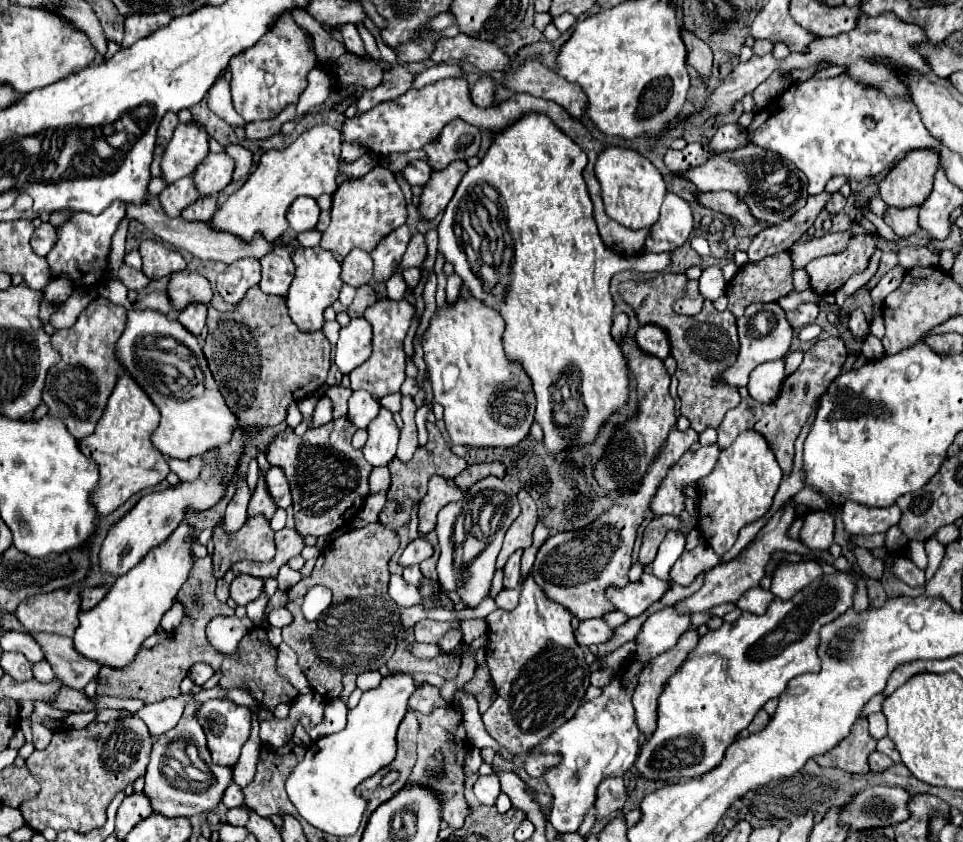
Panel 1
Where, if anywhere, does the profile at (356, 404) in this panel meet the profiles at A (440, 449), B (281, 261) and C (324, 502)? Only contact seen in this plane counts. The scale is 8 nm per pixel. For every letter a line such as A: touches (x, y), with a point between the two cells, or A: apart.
A: apart
B: apart
C: touches (352, 422)

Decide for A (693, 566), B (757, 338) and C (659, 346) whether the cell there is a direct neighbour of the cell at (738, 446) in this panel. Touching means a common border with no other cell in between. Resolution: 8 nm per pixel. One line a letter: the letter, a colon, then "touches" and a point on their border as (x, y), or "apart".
A: touches (711, 548)
B: apart
C: apart

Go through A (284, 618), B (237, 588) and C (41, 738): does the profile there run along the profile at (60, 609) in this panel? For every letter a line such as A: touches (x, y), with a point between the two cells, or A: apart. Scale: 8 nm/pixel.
A: apart
B: apart
C: apart

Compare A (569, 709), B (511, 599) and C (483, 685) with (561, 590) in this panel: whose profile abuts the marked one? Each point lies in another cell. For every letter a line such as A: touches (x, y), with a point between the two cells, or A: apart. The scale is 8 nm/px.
A: touches (547, 595)
B: apart
C: apart

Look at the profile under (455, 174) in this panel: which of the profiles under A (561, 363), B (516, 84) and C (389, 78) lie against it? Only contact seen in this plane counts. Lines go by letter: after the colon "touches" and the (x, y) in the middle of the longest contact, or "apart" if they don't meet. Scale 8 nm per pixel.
A: touches (455, 191)
B: apart
C: apart

